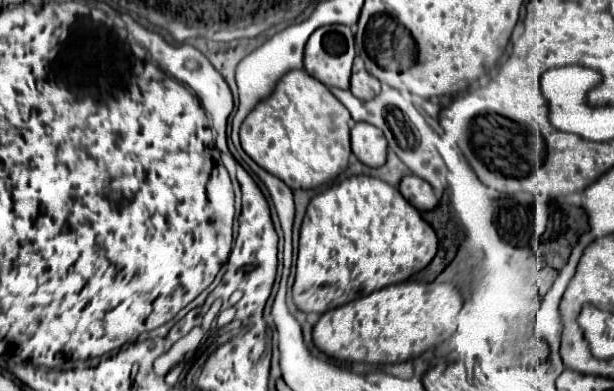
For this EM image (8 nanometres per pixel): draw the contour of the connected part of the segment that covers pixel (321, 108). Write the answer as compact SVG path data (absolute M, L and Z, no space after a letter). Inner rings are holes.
M291 70L277 82L273 94L243 120L241 146L261 168L285 180L289 188L315 188L337 178L349 164L349 118L349 110L337 104L325 84L305 70ZM307 156L315 158L305 160Z

